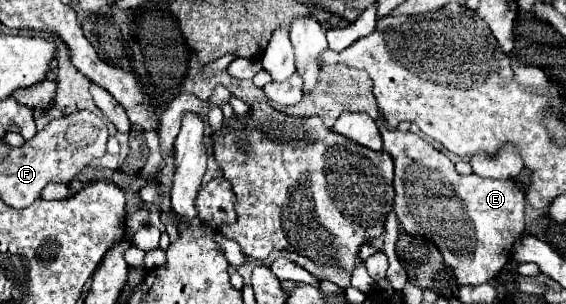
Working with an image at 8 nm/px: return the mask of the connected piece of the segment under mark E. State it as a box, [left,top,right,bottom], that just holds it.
[376,117,526,285]

